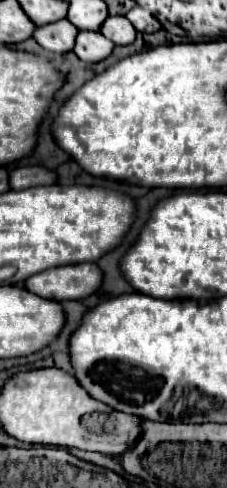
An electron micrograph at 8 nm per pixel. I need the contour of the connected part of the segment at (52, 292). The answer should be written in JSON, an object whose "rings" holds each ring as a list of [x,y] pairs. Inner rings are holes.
{"rings":[[[92,262],[48,268],[44,272],[32,274],[24,282],[28,292],[56,302],[86,298],[92,292],[96,292],[100,284],[102,272]]]}

